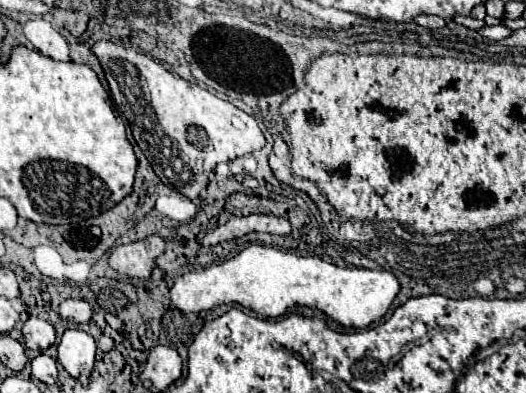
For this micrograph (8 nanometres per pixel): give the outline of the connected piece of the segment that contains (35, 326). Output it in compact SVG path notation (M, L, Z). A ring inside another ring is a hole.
M29 317L23 325L23 339L25 339L25 347L33 351L43 351L55 343L55 329L45 319Z

